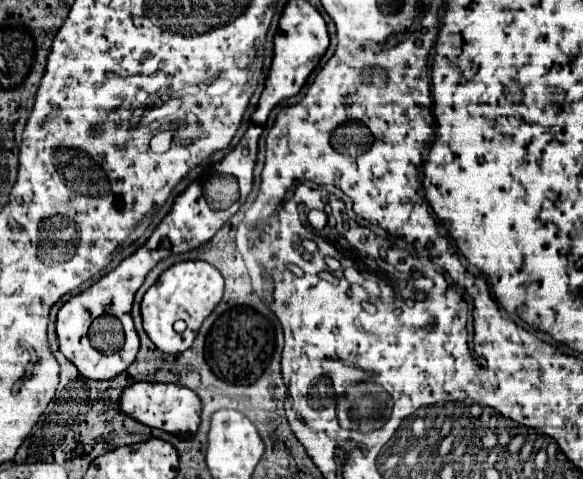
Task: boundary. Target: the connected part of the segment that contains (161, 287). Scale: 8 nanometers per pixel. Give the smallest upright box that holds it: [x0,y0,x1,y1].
[141,261,223,353]

